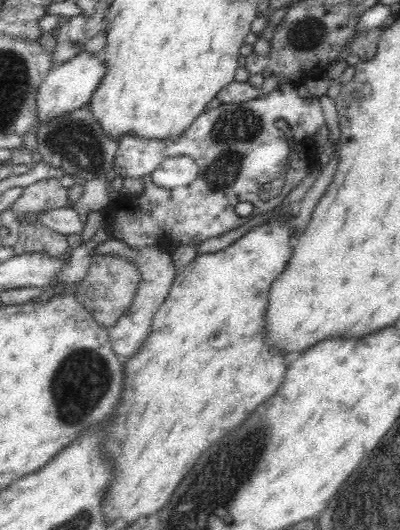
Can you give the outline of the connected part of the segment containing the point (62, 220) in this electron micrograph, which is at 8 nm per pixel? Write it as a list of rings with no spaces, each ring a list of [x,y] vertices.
[[[74,206],[60,207],[50,210],[41,210],[38,214],[24,214],[17,218],[18,227],[42,225],[50,230],[69,235],[81,234],[84,225],[81,224],[79,213]]]

